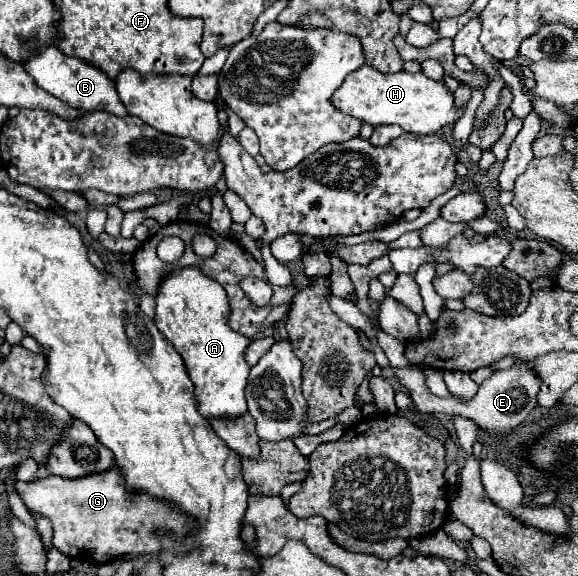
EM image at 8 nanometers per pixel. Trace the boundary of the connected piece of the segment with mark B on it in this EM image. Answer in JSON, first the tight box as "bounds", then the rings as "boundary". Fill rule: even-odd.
{"bounds":[24,46,128,116],"boundary":[[[56,46],[42,48],[40,54],[32,56],[32,60],[24,62],[24,68],[28,70],[30,76],[34,76],[36,84],[40,88],[50,92],[58,100],[70,104],[72,108],[78,108],[78,110],[84,110],[84,112],[108,112],[108,114],[112,112],[114,116],[128,116],[128,110],[124,108],[122,100],[118,98],[114,80],[110,80],[96,66],[92,66],[92,64],[80,60],[80,58],[66,56]]]}

